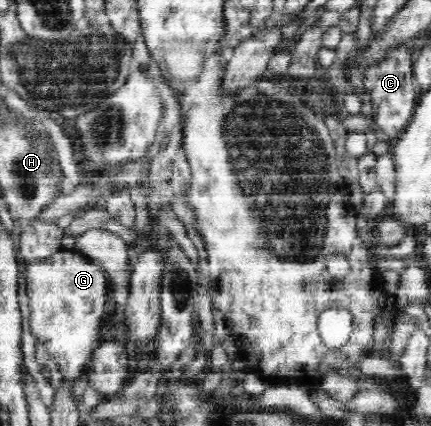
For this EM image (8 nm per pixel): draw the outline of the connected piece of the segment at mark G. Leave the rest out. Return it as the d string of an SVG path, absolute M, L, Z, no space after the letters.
M61 249L45 259L27 263L25 273L27 275L31 333L37 338L38 345L48 351L64 377L70 381L74 380L84 372L93 350L100 344L103 337L100 325L107 320L104 313L104 302L109 287L106 270L100 262L82 253Z

